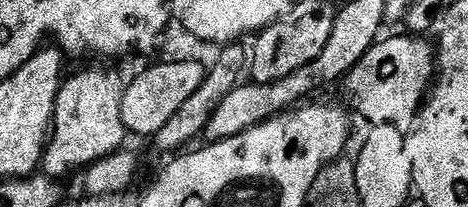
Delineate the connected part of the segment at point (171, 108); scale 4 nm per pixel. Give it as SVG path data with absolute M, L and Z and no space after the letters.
M199 59L185 62L161 61L161 64L148 68L131 83L121 99L120 117L130 134L156 136L202 85L207 69Z

